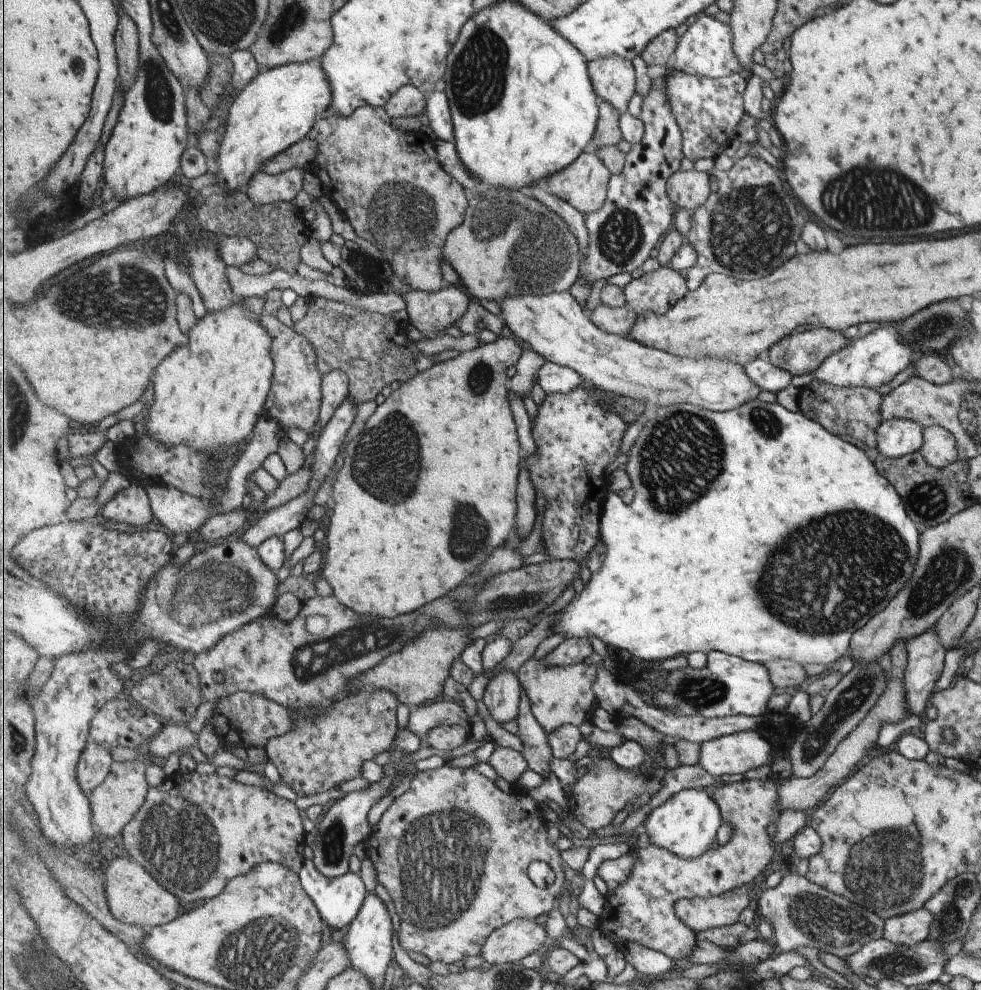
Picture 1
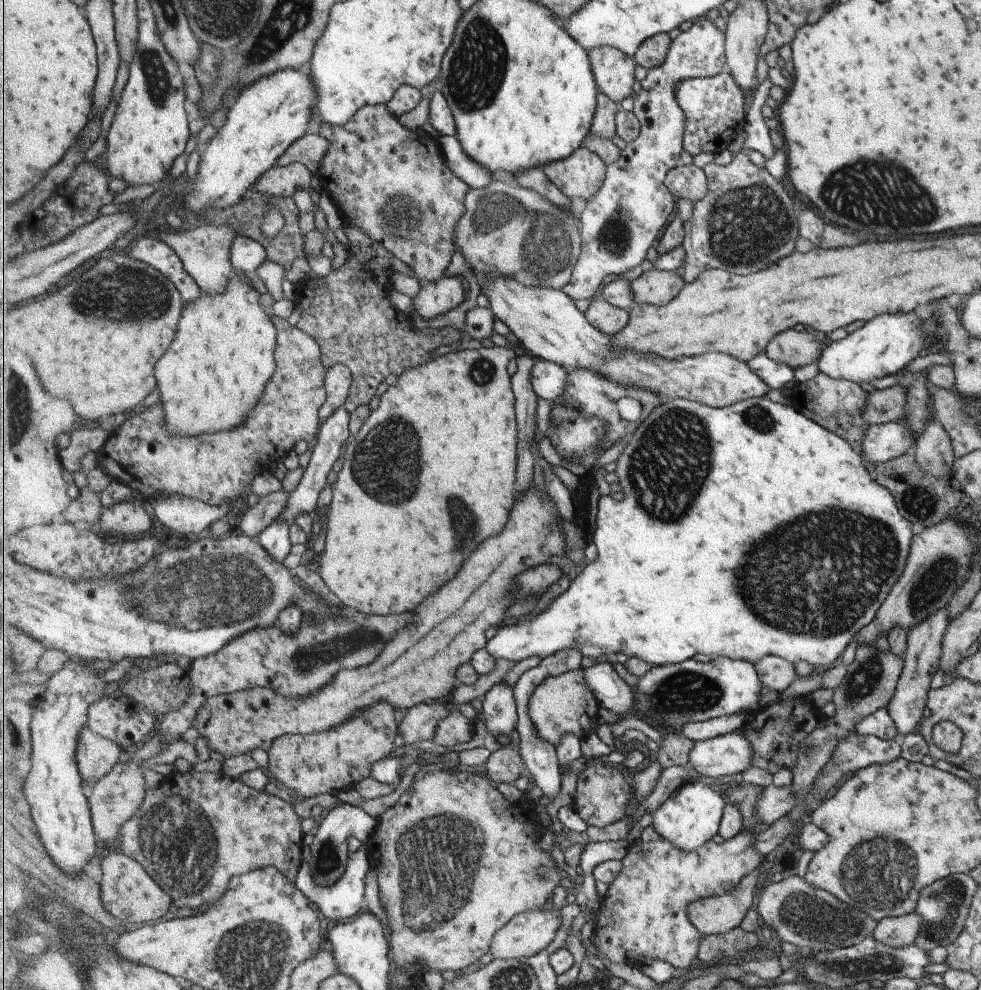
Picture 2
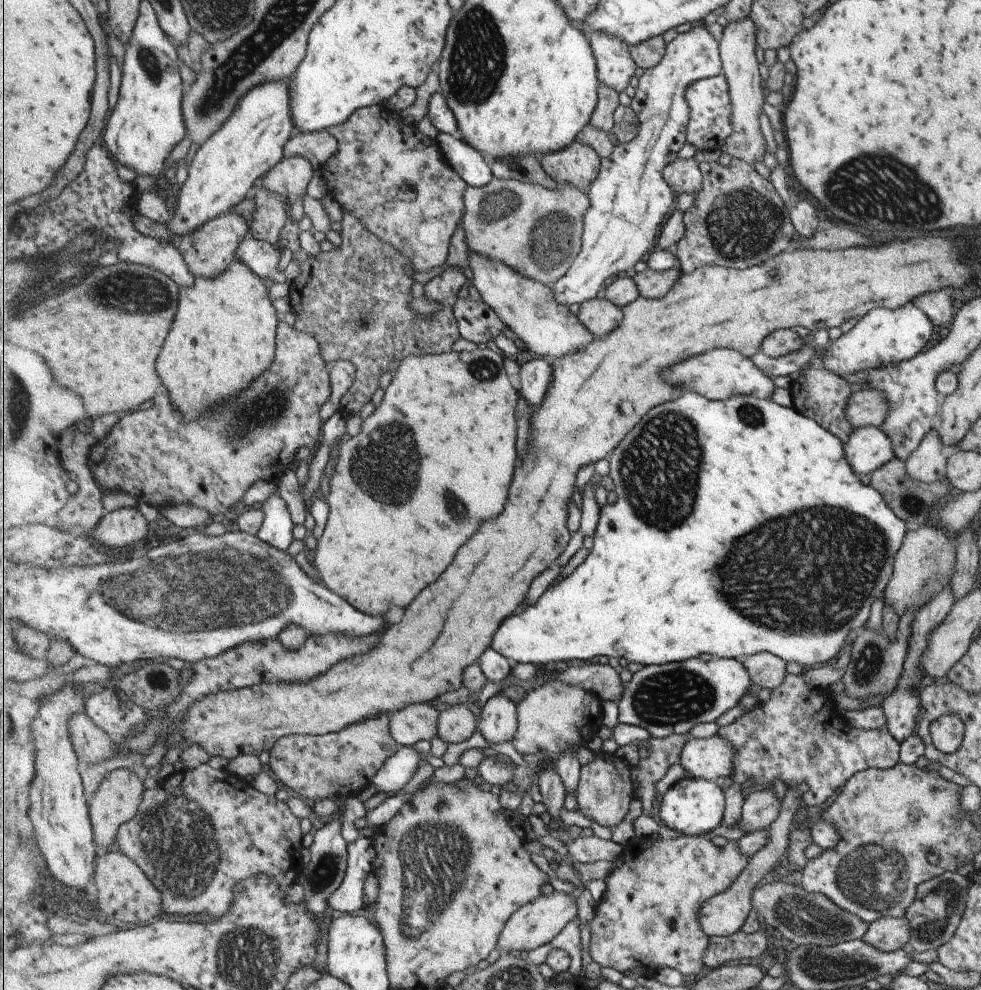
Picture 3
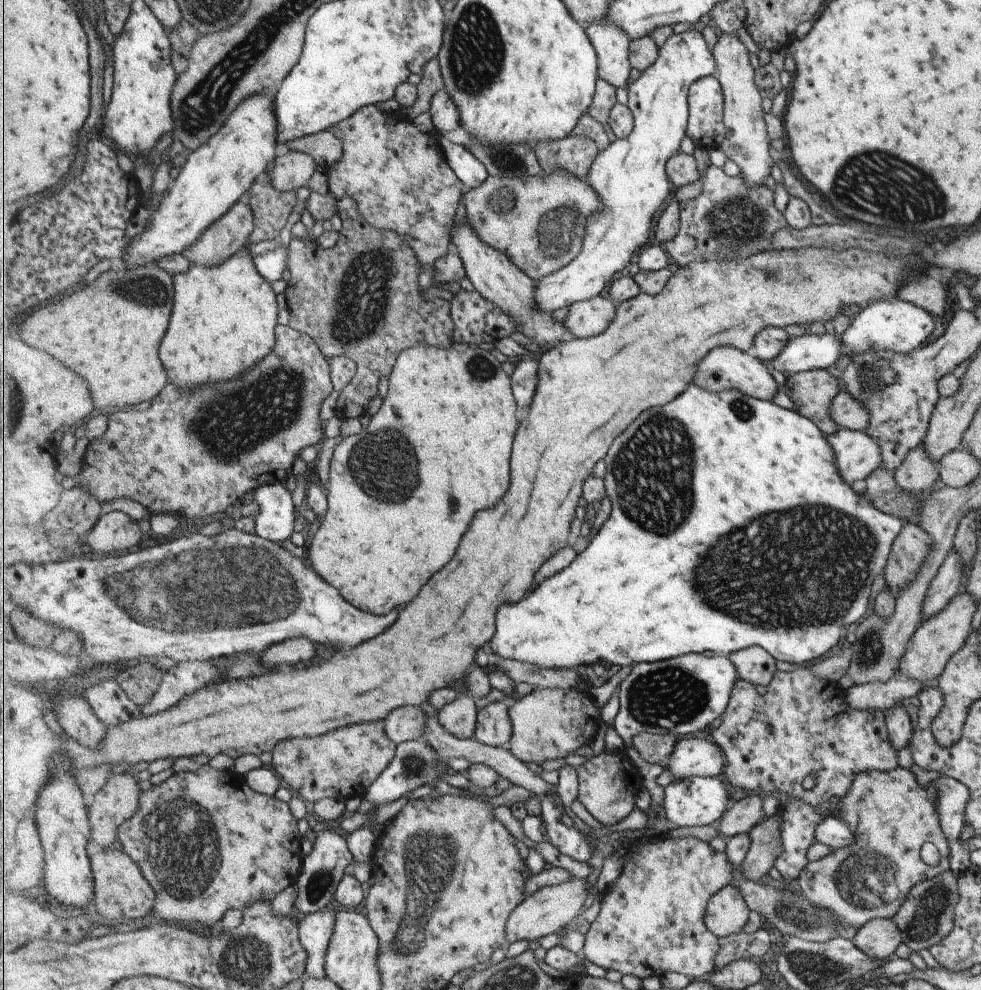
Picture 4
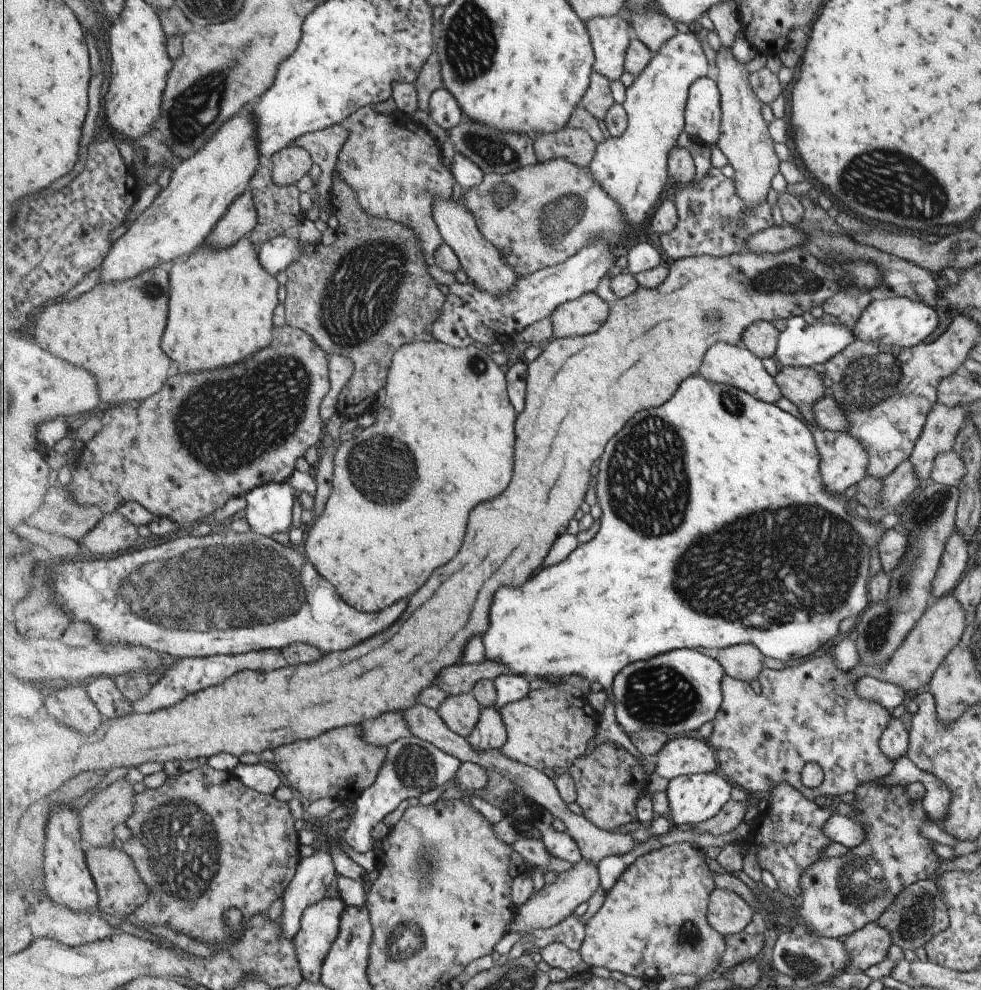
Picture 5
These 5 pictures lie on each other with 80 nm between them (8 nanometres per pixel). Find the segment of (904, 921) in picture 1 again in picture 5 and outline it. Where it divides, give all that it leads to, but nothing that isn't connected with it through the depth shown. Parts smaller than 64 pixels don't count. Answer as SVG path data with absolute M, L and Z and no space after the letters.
M871 921L846 935L842 942L850 956L848 969L863 971L886 958L885 954L892 943L892 936L885 927Z

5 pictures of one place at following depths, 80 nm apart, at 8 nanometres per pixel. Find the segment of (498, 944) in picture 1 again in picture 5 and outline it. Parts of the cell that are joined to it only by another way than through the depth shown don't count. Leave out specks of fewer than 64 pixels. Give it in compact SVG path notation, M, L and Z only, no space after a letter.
M585 860L576 863L575 866L569 872L560 873L557 882L550 885L545 884L542 889L539 889L525 903L516 908L509 932L518 932L521 936L528 936L540 929L556 927L571 917L583 902L587 902L601 886L599 872L595 866Z

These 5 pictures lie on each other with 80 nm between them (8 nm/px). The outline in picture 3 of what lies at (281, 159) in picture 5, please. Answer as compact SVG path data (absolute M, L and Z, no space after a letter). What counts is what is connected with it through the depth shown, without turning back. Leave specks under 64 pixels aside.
M303 157L283 160L263 176L264 188L289 198L305 195L315 167Z

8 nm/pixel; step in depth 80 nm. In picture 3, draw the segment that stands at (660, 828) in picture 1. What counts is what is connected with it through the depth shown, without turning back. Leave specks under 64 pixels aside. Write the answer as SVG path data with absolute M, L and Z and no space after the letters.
M699 777L684 778L675 782L663 795L658 815L665 826L681 837L703 837L723 824L726 811L725 791L712 780Z

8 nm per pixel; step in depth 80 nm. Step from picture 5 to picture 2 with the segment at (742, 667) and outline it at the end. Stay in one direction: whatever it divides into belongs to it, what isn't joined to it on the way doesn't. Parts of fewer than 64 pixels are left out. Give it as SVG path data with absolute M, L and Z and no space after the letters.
M765 655L755 664L760 672L761 680L764 681L765 688L774 689L777 693L787 688L798 677L795 674L793 663L781 657Z

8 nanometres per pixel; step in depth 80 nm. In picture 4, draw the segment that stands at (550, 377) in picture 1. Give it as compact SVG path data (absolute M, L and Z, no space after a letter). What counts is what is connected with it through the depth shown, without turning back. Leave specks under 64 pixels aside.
M533 358L524 359L516 364L511 374L512 389L521 408L529 408L535 398L535 390L539 384L540 360Z

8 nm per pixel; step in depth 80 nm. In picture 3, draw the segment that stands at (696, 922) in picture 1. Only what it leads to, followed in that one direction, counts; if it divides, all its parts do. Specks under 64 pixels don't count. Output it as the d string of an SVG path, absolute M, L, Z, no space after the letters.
M801 782L794 787L789 787L781 800L779 814L777 818L765 829L768 830L768 841L761 847L757 854L752 854L749 857L747 868L741 872L741 876L733 882L732 887L724 893L713 896L707 903L703 903L699 911L699 920L704 928L705 934L712 936L726 937L735 934L741 930L741 926L745 924L749 912L754 907L754 892L757 885L760 884L764 875L771 870L781 856L781 853L788 850L788 838L795 824L795 814L799 810L799 802L802 800L803 793L808 789L808 784Z

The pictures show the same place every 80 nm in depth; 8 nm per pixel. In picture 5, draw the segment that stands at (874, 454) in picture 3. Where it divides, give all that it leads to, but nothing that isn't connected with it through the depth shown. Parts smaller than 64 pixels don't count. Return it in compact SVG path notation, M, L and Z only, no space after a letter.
M781 396L781 400L773 402L773 405L779 409L791 414L793 417L801 420L813 436L815 442L815 449L819 454L819 464L817 467L820 469L820 475L822 476L822 483L825 490L832 493L843 493L843 491L851 484L858 483L863 477L867 476L866 469L868 468L868 452L864 449L864 446L847 431L827 431L817 428L813 428L811 424L806 421L798 408L792 402L789 402L787 398Z

